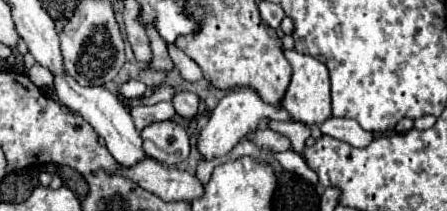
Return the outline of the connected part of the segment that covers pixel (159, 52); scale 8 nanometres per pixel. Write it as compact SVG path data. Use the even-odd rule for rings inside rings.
M149 24L147 34L149 34L149 40L151 40L151 48L153 48L153 62L149 66L155 68L155 70L171 70L173 62L171 62L171 58L167 54L165 40L157 34L157 28L153 24Z

